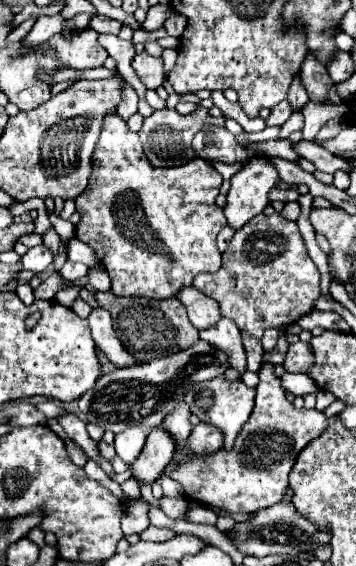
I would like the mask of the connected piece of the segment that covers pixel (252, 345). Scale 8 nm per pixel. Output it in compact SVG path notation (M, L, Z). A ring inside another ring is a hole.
M242 334L242 342L246 348L246 356L248 356L248 370L256 372L256 368L260 368L260 360L262 360L262 344L258 340L248 340L248 336Z

